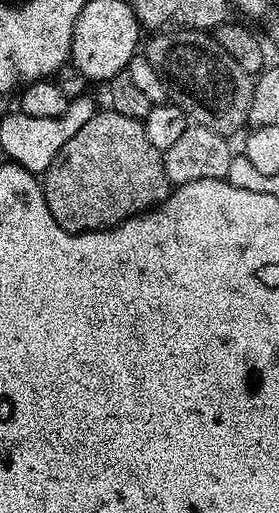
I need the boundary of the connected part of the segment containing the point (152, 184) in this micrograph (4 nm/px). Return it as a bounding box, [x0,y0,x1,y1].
[42,111,168,232]

